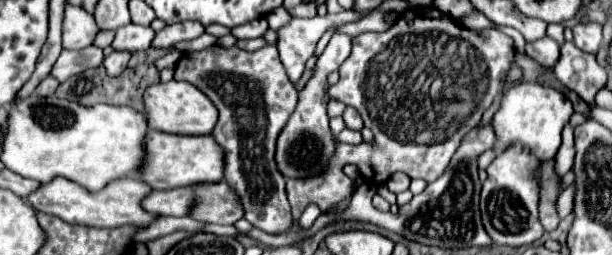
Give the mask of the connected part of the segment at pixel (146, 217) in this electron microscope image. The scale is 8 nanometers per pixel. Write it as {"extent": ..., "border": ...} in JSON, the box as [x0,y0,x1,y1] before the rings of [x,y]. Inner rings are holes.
{"extent":[28,176,156,228],"border":[[[62,176],[52,178],[46,184],[40,184],[32,194],[28,194],[28,202],[38,210],[46,212],[52,216],[58,216],[70,224],[84,224],[84,226],[98,226],[98,228],[116,228],[124,224],[134,224],[134,226],[148,226],[156,216],[150,212],[144,212],[140,208],[140,200],[150,192],[148,184],[136,178],[116,178],[108,182],[102,190],[98,192],[88,192],[80,184],[66,180]]]}

